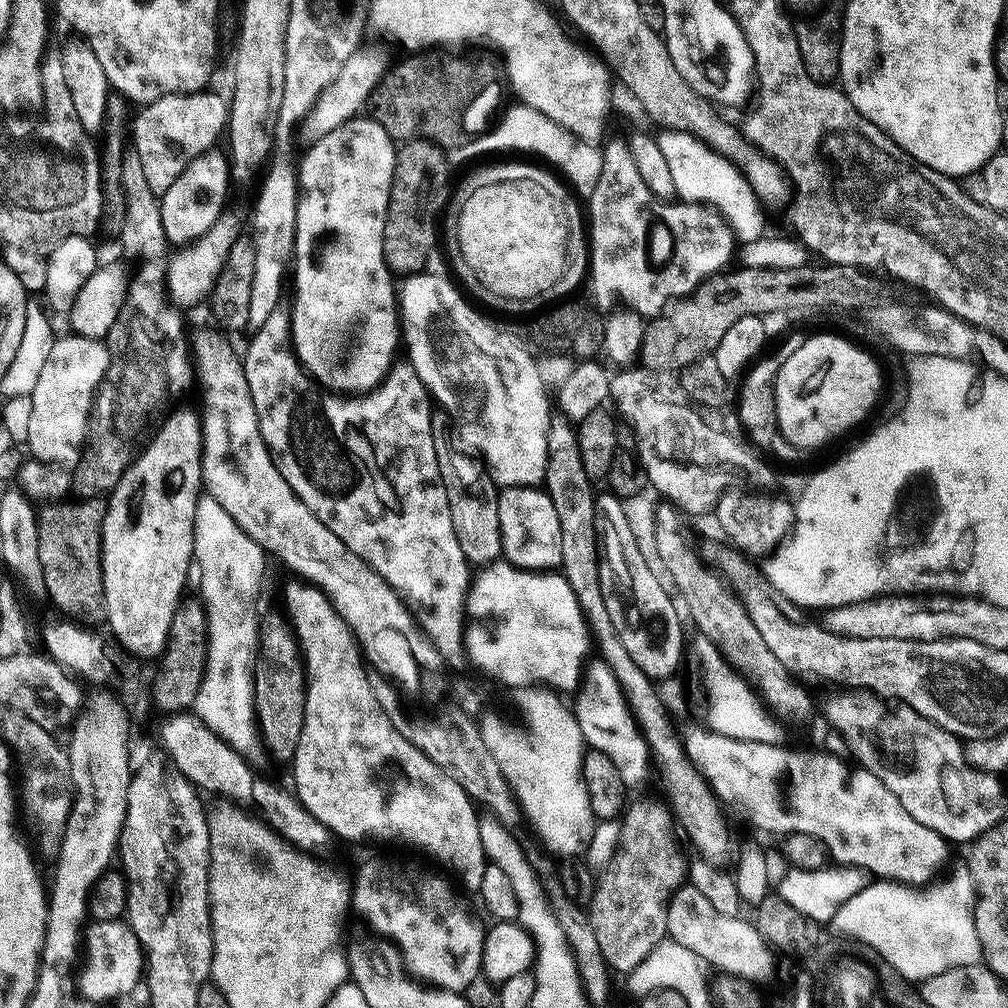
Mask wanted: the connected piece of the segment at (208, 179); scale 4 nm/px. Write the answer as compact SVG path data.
M223 151L203 152L194 158L194 162L190 162L160 196L162 226L166 230L169 245L187 246L200 236L205 236L221 219L220 211L224 208L228 188L228 158Z

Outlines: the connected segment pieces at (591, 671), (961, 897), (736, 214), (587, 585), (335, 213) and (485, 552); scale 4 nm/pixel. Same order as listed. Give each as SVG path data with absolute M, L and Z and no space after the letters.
M596 658L587 665L582 676L582 685L576 695L574 715L584 735L585 745L606 754L614 762L625 785L642 783L648 776L648 760L650 764L648 742L640 730L640 725L636 723L628 697L625 696L618 678L614 678L603 660Z
M960 866L949 880L942 880L930 892L895 882L869 882L838 906L831 923L842 923L844 916L868 916L865 932L862 932L866 946L874 946L874 950L909 982L932 980L951 968L981 963L972 913L977 897L972 876L967 867Z
M664 130L656 136L656 141L666 154L670 175L674 177L676 196L681 201L706 202L709 207L715 208L734 230L737 241L747 242L765 235L764 216L760 213L761 201L732 161L690 132Z
M556 414L548 421L546 436L546 470L543 487L548 493L550 502L554 502L554 511L558 513L558 527L562 530L562 562L559 571L570 582L570 590L578 598L580 608L584 611L591 635L598 643L598 654L612 656L630 656L626 646L622 646L620 636L614 630L610 618L608 600L604 588L600 585L600 568L596 558L598 548L598 521L596 519L596 497L592 492L594 481L582 470L582 454L578 454L578 438L573 421L563 414Z
M353 118L338 126L338 130L330 130L321 140L311 141L308 153L304 161L298 164L299 192L296 202L296 251L294 253L294 272L296 268L296 293L292 296L292 308L290 307L290 347L296 359L302 365L304 372L321 389L332 394L363 394L377 388L384 381L384 377L391 371L396 356L396 343L402 340L402 320L398 315L398 292L392 288L393 273L384 261L384 223L388 217L388 199L392 189L394 178L394 166L396 165L396 149L392 136L378 126L378 122L371 118Z
M440 418L433 419L434 450L438 454L438 470L442 482L446 486L446 498L450 502L450 518L454 522L454 534L458 534L458 546L462 546L462 554L469 565L489 566L501 559L504 547L502 534L498 526L497 489L475 488L482 480L482 464L479 459L471 460L468 456L459 456L452 449L452 440L448 437L448 424Z

